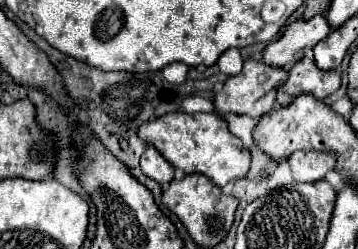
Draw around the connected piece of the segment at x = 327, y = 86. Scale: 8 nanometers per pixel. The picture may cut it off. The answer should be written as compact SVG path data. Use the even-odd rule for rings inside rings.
M301 58L291 70L287 82L277 90L277 102L287 106L295 96L311 94L317 100L331 96L341 86L339 72L323 72L315 66L313 58Z

